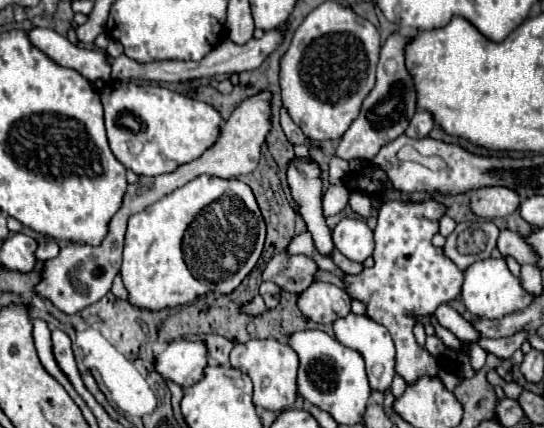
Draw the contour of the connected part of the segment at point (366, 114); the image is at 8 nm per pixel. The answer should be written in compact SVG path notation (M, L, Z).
M393 34L381 48L381 60L377 66L377 82L375 82L373 90L367 94L367 98L363 100L361 114L355 118L355 122L349 126L349 130L343 134L339 148L337 148L339 158L353 160L353 158L361 156L361 158L369 160L379 152L381 146L385 146L387 142L395 140L397 136L401 136L405 132L411 116L417 110L413 80L405 68L405 58L403 58L403 46L407 44L407 40L409 38Z

